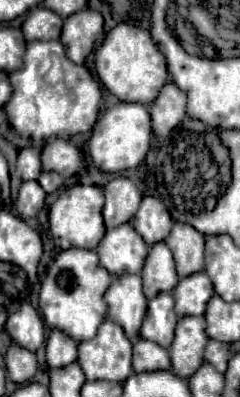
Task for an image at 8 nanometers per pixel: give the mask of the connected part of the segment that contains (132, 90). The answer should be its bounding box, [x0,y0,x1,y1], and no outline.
[96,23,168,105]

